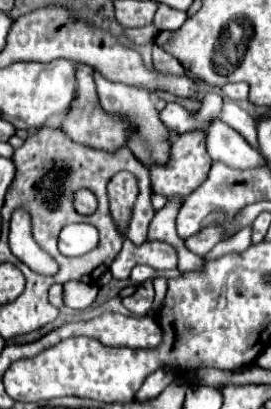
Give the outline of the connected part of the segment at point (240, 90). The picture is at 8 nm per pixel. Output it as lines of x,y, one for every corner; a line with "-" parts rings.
231,83
231,85
225,85
221,89
221,93
227,97
227,99
247,99
249,95
249,85
247,83

